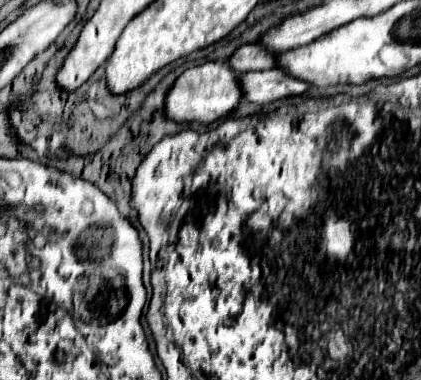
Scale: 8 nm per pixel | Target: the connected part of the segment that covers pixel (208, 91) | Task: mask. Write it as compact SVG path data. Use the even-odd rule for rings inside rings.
M207 61L203 65L195 65L185 69L171 89L165 95L163 113L167 119L175 123L185 121L197 121L197 123L213 123L215 119L227 115L233 111L239 103L241 89L239 89L239 77L233 69L229 69L223 61Z

